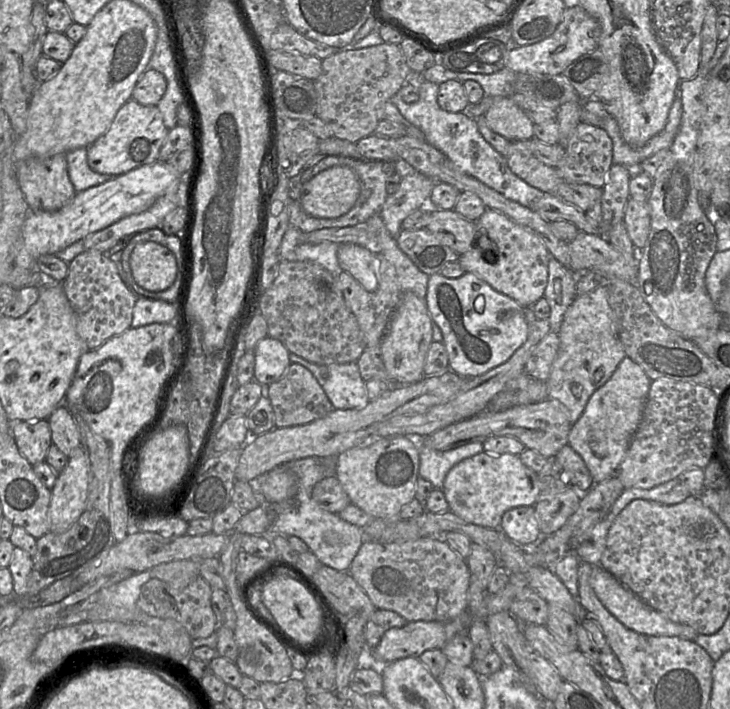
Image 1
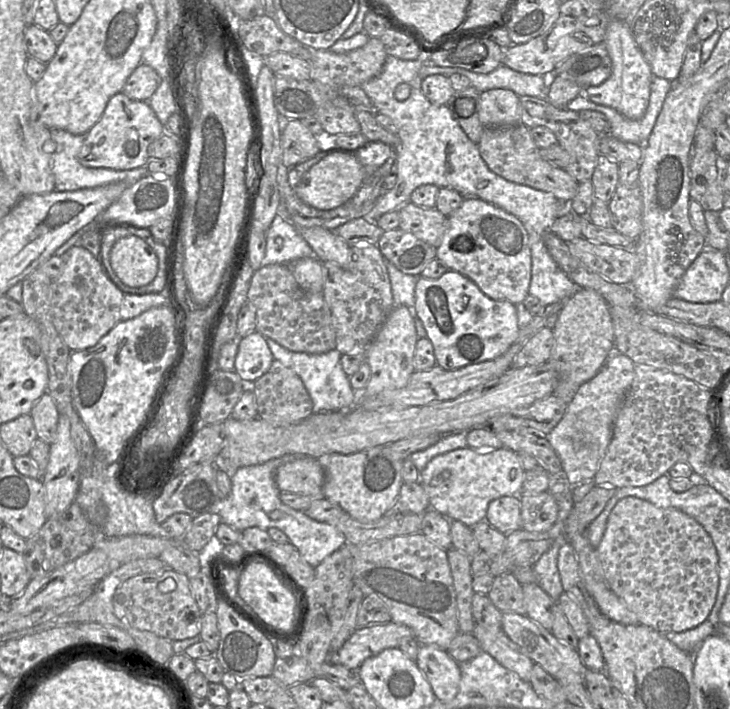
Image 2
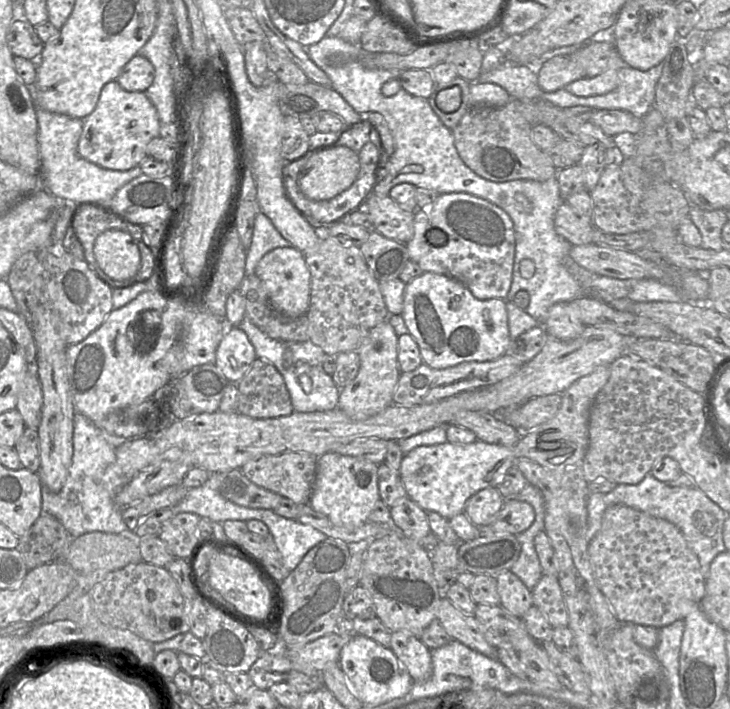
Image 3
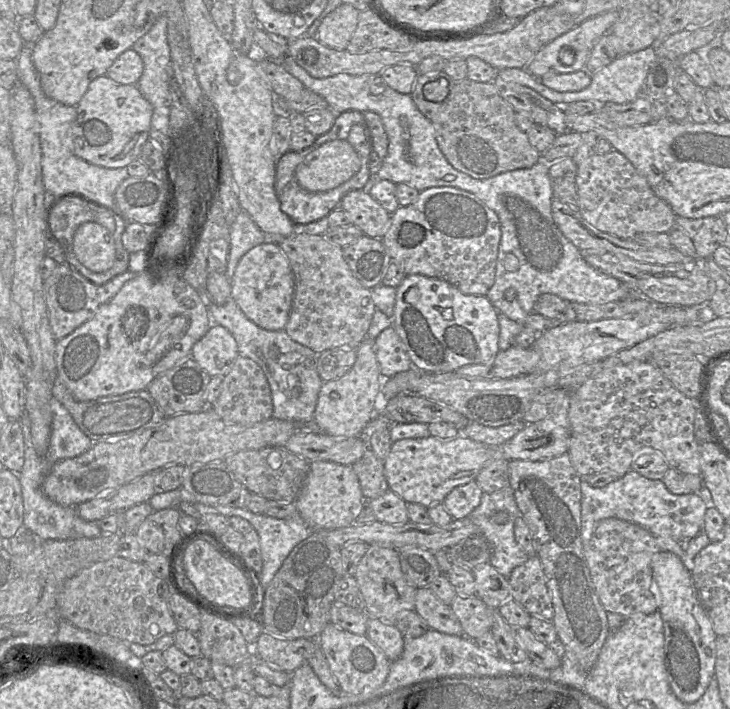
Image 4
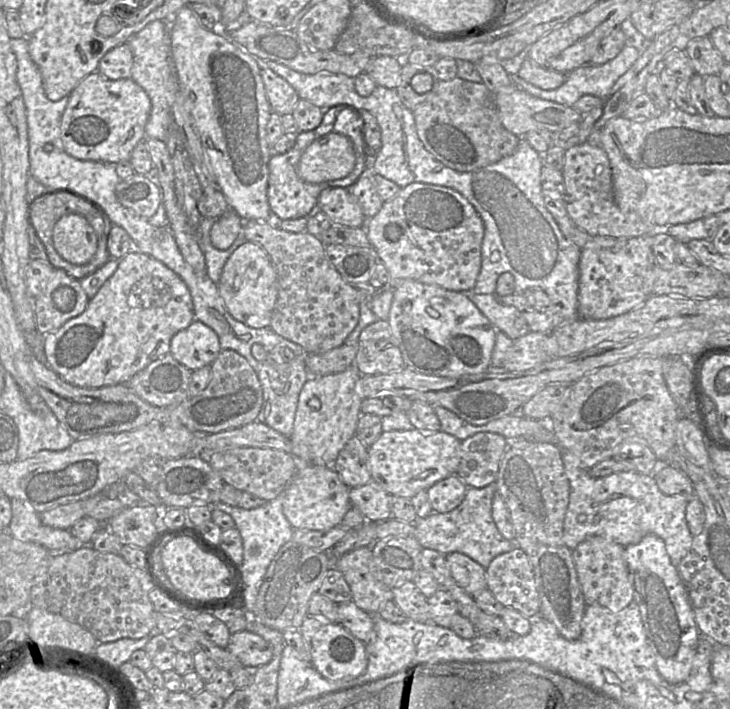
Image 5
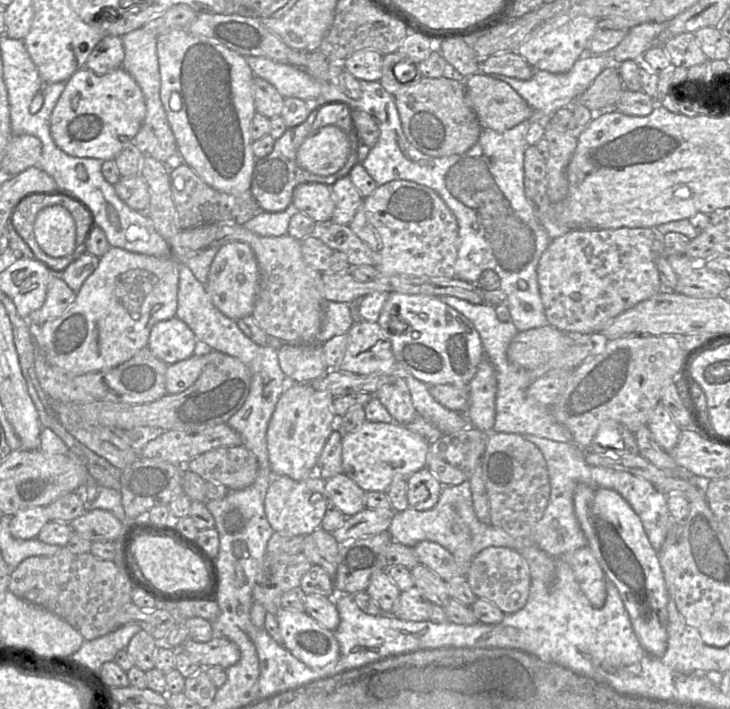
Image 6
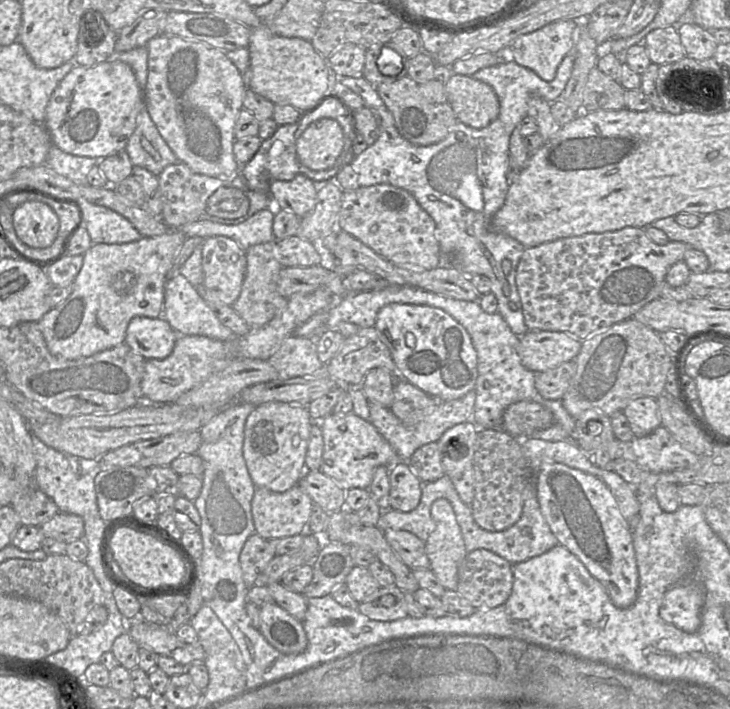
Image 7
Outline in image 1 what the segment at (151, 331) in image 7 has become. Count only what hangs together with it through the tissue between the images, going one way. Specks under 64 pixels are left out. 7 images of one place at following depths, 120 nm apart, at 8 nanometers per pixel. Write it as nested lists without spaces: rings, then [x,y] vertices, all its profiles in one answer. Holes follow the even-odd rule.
[[[272,337],[261,339],[253,350],[254,381],[261,385],[270,385],[278,381],[291,364],[289,350]]]

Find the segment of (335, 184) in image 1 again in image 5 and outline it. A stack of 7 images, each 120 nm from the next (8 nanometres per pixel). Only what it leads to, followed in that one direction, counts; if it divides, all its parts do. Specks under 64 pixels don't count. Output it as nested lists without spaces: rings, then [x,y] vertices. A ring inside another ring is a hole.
[[[330,132],[314,140],[298,164],[300,177],[309,183],[322,183],[348,176],[356,156],[352,142],[343,134]]]

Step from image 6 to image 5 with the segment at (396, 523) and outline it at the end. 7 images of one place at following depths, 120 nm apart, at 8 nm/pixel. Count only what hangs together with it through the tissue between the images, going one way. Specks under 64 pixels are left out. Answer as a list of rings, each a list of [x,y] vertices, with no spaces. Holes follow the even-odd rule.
[[[495,484],[483,488],[467,488],[463,501],[454,510],[444,514],[433,512],[425,518],[417,518],[412,523],[415,528],[413,537],[423,548],[444,555],[463,554],[486,569],[498,555],[519,548],[514,542],[505,539],[495,525],[492,501],[496,492]]]

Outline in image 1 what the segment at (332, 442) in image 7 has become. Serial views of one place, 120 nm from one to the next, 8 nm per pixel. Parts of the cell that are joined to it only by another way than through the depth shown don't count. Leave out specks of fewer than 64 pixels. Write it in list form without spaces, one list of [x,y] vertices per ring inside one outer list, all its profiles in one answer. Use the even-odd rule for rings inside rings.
[[[481,452],[456,464],[447,473],[442,489],[452,512],[467,522],[484,528],[500,530],[503,514],[515,507],[533,507],[541,493],[538,473],[525,466],[520,457],[514,454],[490,454]]]

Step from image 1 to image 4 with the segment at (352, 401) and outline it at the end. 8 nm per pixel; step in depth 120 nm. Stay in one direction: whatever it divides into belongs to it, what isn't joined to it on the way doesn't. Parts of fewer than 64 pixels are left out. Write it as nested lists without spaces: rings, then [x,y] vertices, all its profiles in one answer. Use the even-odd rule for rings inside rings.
[[[233,298],[224,305],[210,302],[207,306],[211,321],[225,327],[234,337],[239,355],[250,358],[263,370],[271,390],[272,418],[312,425],[323,380],[317,371],[308,367],[307,358],[314,356],[318,359],[318,353],[292,340],[285,331],[270,331],[259,327],[244,314]]]

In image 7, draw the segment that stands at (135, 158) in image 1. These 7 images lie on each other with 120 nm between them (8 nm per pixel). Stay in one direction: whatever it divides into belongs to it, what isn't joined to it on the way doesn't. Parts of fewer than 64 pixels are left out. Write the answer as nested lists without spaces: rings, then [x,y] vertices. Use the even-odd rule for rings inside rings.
[[[116,56],[95,66],[75,65],[54,90],[44,124],[52,145],[72,155],[103,159],[125,150],[143,99],[133,69]]]

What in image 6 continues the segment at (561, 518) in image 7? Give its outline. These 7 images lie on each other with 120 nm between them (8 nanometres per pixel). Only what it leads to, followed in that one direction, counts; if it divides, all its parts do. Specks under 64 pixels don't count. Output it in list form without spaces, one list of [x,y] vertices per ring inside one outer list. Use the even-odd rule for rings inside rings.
[[[588,485],[576,488],[574,511],[586,537],[587,547],[598,561],[606,579],[618,590],[642,647],[649,654],[661,657],[667,647],[669,594],[658,550],[649,541],[640,518],[616,491]]]

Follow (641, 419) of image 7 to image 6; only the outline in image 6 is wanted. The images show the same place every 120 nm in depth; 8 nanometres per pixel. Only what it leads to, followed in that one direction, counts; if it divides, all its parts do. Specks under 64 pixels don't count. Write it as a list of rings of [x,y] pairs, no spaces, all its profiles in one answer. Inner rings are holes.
[[[660,402],[653,410],[647,427],[654,440],[667,452],[676,447],[682,429],[674,422],[667,408]]]

